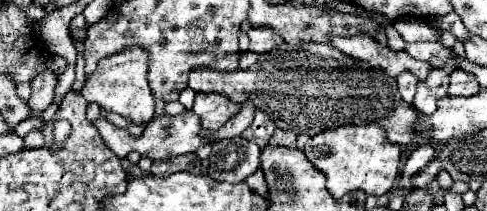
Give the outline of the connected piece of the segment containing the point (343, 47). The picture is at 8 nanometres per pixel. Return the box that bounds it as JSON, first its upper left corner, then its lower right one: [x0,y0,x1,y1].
[331,34,431,80]

